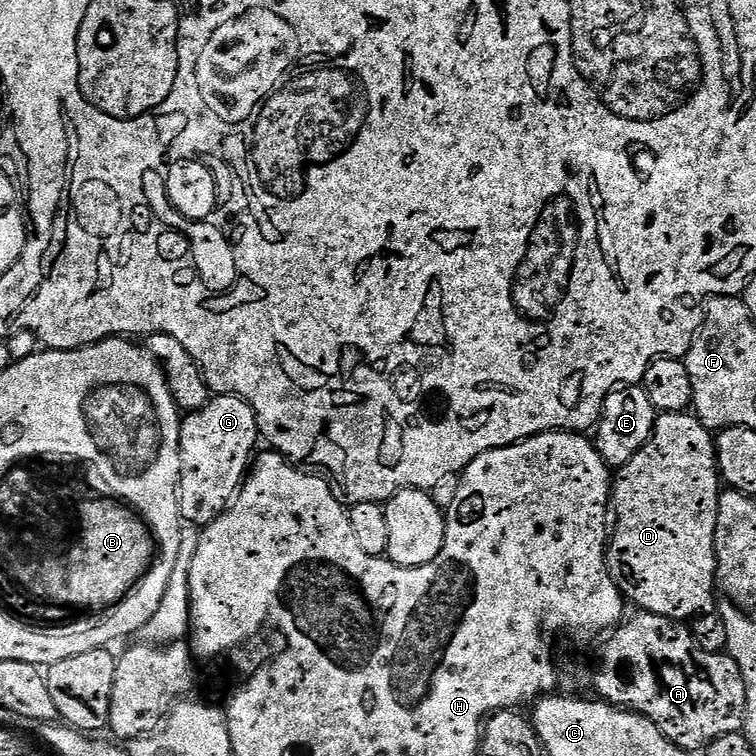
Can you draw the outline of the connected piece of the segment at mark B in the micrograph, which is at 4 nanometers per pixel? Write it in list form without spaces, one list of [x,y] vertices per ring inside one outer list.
[[[107,498],[108,500],[88,500],[80,508],[80,528],[84,533],[80,536],[80,545],[72,552],[72,561],[68,564],[69,576],[66,577],[67,587],[70,589],[70,600],[76,604],[81,604],[82,607],[88,608],[84,610],[103,610],[105,608],[112,607],[113,604],[116,604],[122,599],[128,591],[130,591],[133,586],[142,579],[142,577],[148,573],[149,568],[152,567],[157,555],[158,555],[158,545],[156,542],[155,536],[152,534],[152,529],[149,528],[147,522],[144,521],[144,517],[136,511],[135,508],[129,506],[127,503],[121,502],[116,498]]]

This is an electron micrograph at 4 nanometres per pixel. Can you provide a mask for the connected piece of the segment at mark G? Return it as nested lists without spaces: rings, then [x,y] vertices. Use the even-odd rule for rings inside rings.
[[[213,395],[206,407],[181,419],[178,506],[185,525],[209,524],[226,511],[250,471],[256,440],[258,444],[256,412],[240,396]]]

